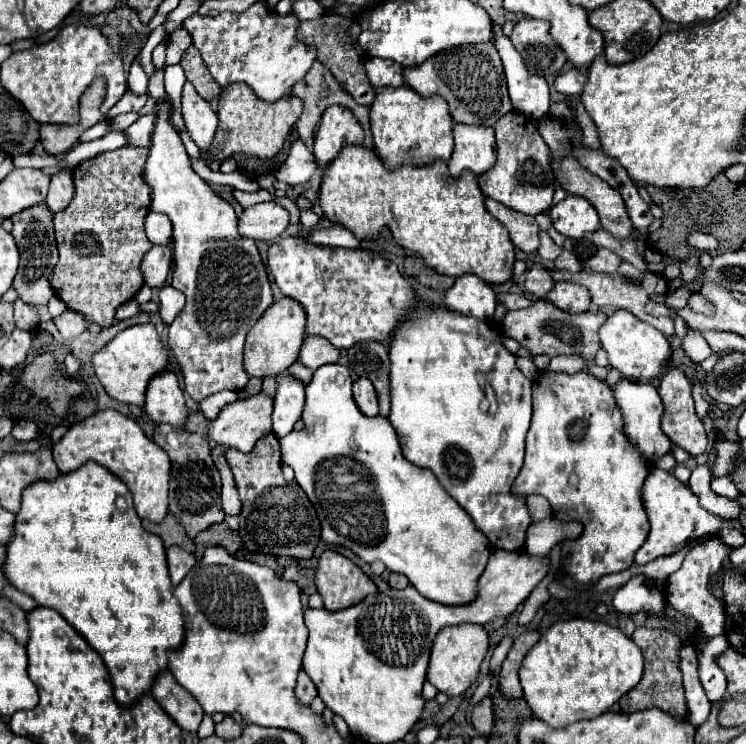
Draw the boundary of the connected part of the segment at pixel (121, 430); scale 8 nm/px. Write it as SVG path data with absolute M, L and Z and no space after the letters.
M114 409L96 411L96 415L90 415L82 421L78 421L76 425L72 425L68 429L68 433L58 443L54 443L52 455L54 455L54 461L60 469L60 473L76 471L86 461L96 461L96 463L104 465L118 479L122 479L128 485L128 489L134 497L134 505L138 505L136 513L140 519L160 523L166 517L170 459L168 459L166 451L162 451L154 441L150 441L144 435L144 431L140 429L140 425L134 419L122 415Z

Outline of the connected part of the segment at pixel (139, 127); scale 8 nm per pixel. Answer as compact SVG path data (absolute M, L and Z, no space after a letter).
M156 111L150 115L140 117L134 125L126 129L128 135L128 145L140 145L140 147L150 147L150 137L152 137L152 127L156 123Z

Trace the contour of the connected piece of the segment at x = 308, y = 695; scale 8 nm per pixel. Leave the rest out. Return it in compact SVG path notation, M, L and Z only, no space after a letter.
M300 669L300 675L298 675L296 697L298 697L300 703L304 703L304 705L312 703L312 699L316 697L316 685L308 679L308 675L304 675L304 669Z

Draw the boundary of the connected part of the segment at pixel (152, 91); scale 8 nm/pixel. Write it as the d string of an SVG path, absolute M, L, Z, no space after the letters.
M154 71L154 75L150 77L150 83L148 83L148 95L154 97L154 99L164 99L166 93L164 93L164 73L162 71Z

